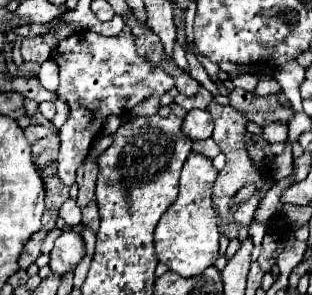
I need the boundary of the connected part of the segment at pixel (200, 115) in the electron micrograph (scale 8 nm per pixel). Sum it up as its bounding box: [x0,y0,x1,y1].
[182,110,214,140]

